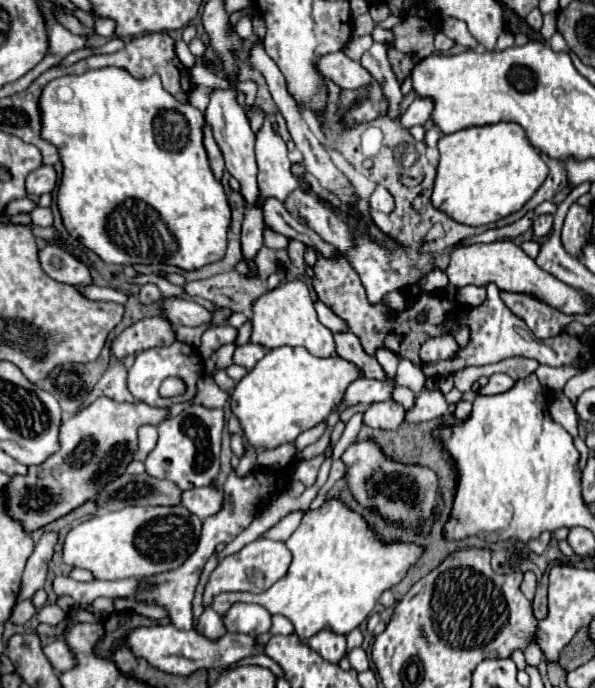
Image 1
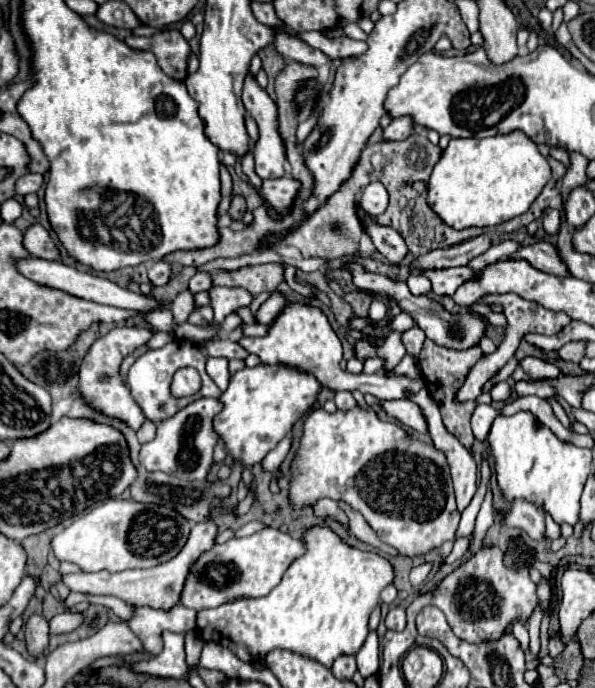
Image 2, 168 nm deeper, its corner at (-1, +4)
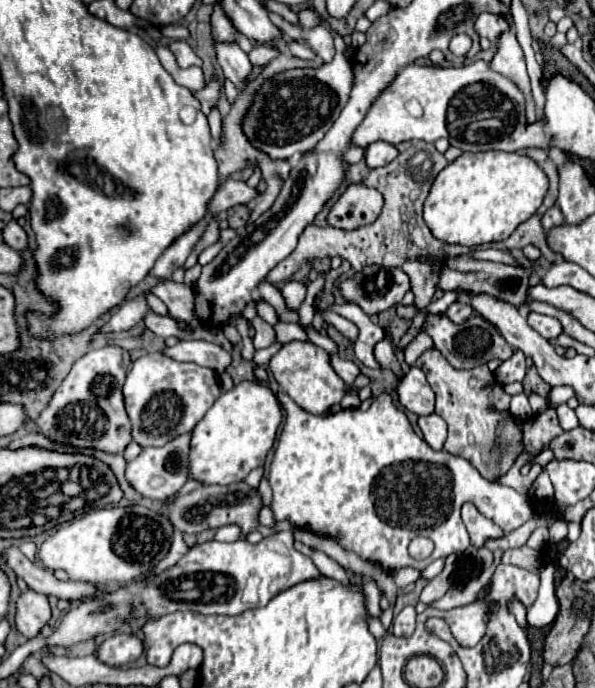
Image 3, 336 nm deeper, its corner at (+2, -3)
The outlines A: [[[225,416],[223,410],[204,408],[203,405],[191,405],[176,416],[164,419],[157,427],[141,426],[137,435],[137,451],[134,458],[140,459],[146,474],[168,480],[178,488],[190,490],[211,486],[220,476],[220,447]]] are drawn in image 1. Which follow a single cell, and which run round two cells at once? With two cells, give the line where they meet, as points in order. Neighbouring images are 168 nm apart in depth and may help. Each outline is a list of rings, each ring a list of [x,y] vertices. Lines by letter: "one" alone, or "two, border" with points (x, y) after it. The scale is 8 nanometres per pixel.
A: two, border (157, 427), (155, 446), (147, 454), (143, 462)

